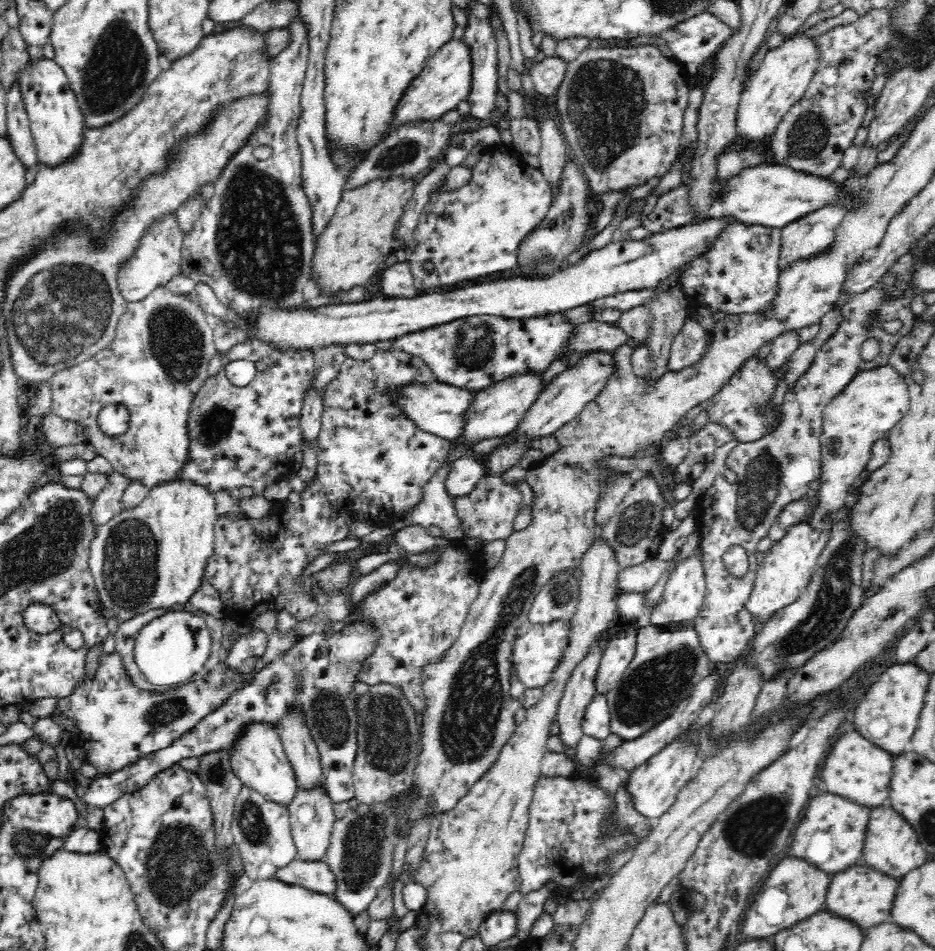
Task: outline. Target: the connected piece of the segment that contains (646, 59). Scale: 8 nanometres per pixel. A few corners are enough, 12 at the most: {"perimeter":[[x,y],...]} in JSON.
{"perimeter":[[586,47],[550,100],[592,192],[677,160],[689,72]]}

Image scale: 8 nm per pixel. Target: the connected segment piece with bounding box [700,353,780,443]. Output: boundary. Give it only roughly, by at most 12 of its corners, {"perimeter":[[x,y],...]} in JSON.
{"perimeter":[[754,354],[708,401],[736,441],[769,434],[777,378]]}

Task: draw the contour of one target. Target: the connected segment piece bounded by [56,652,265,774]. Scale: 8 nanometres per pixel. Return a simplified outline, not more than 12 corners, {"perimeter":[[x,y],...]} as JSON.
{"perimeter":[[114,652],[56,709],[100,774],[170,746],[252,672],[151,692]]}

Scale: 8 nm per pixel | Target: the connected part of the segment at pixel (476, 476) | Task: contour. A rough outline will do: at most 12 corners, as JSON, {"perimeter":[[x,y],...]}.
{"perimeter":[[477,459],[452,462],[444,480],[451,499],[467,495],[484,477]]}

